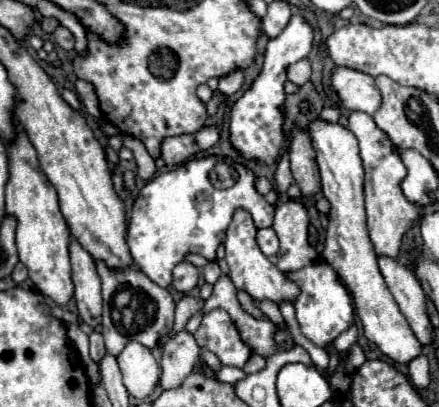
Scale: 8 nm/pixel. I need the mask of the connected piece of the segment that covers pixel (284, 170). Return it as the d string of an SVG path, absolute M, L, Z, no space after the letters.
M284 154L278 162L278 170L276 170L276 190L278 192L286 192L286 188L294 182L294 176L290 172L290 162L288 156Z

